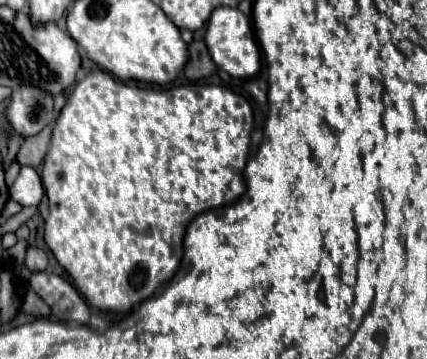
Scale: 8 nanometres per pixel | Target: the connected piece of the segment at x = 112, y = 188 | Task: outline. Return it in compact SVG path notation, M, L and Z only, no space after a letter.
M93 70L81 82L75 84L75 88L67 96L65 106L61 108L57 116L57 122L51 134L51 148L43 162L41 180L49 198L49 218L45 220L45 242L49 250L55 254L57 262L71 274L71 278L75 280L75 286L79 288L79 292L91 306L99 310L127 312L137 302L153 296L159 286L163 286L175 276L181 256L183 256L183 234L185 234L187 224L197 214L231 204L237 200L237 194L243 194L245 190L243 168L249 156L251 128L253 128L253 112L251 112L249 102L241 94L235 94L221 86L189 84L189 86L179 86L179 88L153 88L153 86L141 88L141 86L125 84L103 70Z

